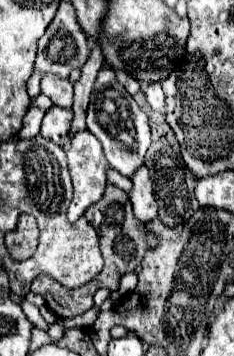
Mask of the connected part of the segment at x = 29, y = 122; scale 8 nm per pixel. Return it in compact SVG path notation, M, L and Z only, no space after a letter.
M32 105L28 109L28 113L24 115L24 125L22 125L22 131L18 133L20 139L32 139L40 133L40 123L42 123L42 117L44 117L44 111L36 105Z

